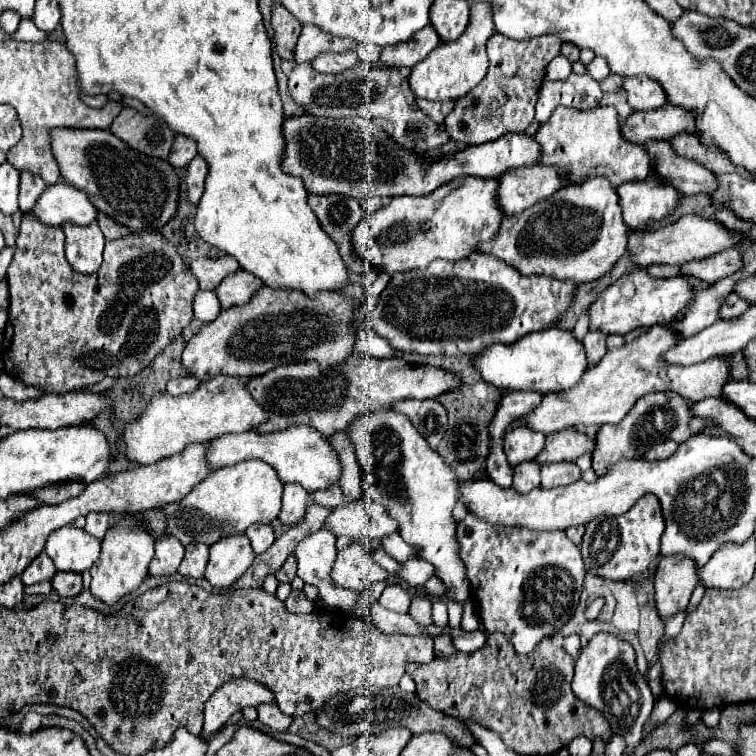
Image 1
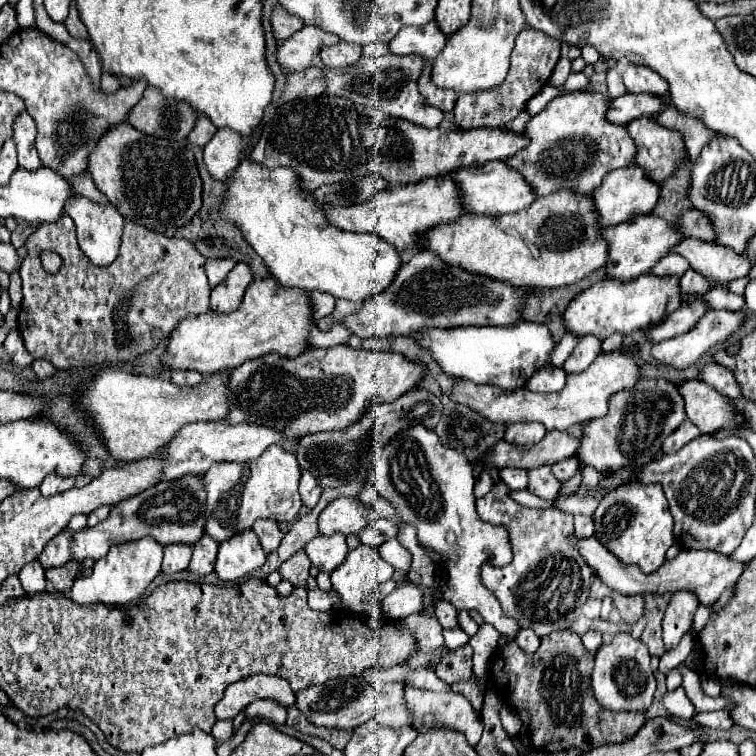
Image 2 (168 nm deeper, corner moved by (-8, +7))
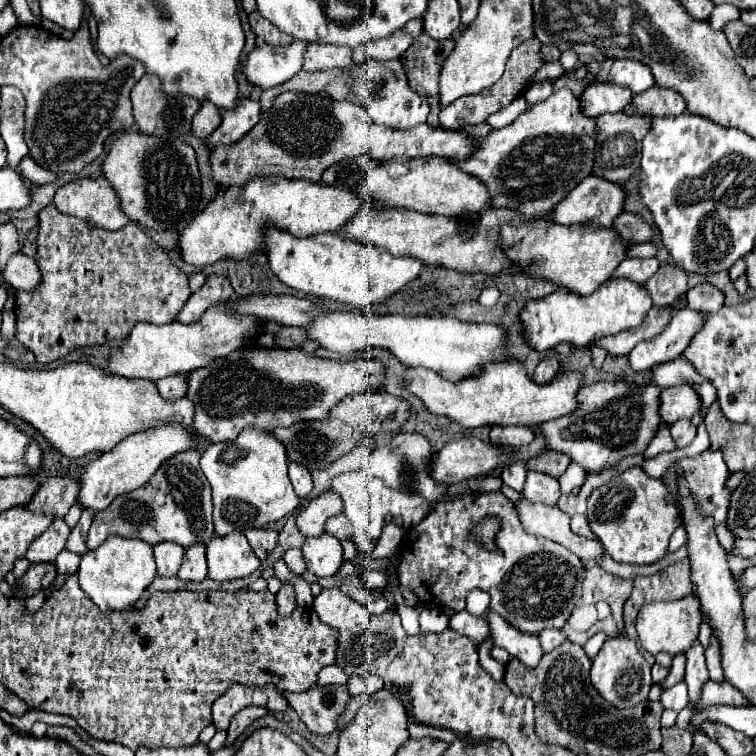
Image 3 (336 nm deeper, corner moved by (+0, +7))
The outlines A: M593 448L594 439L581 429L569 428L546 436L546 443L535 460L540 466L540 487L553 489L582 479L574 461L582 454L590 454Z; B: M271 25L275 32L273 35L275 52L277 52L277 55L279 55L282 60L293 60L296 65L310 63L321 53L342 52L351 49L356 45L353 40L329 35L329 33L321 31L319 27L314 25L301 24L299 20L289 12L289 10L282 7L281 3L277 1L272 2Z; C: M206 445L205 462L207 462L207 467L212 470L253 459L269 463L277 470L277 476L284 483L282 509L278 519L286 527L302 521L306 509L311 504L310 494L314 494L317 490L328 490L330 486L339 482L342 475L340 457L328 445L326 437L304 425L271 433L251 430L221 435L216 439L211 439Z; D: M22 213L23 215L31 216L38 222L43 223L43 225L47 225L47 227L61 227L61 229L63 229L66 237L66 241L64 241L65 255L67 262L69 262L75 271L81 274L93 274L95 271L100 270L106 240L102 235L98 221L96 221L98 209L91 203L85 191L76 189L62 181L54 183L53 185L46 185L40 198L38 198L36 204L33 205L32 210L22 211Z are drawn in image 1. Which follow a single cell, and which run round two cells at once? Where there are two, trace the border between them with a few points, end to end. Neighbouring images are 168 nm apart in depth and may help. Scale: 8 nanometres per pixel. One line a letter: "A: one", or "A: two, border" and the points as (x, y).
A: two, border (573, 462), (549, 462), (540, 466)
B: two, border (302, 24), (292, 50), (292, 59)
C: two, border (284, 484), (298, 482), (309, 494)
D: two, border (95, 220), (83, 225), (67, 221), (60, 226)

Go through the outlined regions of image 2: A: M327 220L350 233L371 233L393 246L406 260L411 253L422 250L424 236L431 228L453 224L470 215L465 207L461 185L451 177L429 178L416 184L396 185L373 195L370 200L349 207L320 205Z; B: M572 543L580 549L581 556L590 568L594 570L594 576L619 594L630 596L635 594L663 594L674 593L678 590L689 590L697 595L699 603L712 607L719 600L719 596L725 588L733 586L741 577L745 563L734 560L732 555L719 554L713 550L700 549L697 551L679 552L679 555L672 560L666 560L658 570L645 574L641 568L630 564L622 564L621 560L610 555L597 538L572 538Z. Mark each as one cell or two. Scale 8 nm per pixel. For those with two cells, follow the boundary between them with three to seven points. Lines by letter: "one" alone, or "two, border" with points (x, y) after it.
A: one
B: one

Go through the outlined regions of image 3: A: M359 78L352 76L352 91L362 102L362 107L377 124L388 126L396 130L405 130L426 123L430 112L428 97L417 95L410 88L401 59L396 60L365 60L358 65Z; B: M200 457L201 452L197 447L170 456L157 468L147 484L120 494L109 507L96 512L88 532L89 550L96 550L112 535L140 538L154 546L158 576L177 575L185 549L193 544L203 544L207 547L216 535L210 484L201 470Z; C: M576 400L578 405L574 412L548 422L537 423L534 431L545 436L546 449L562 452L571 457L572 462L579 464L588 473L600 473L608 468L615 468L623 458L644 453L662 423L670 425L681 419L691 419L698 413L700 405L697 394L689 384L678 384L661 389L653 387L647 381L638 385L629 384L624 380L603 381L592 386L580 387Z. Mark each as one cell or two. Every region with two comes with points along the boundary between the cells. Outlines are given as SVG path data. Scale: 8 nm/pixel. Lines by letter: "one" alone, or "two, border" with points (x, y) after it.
A: one
B: two, border (154, 547), (160, 541), (168, 540), (179, 543), (185, 548)
C: two, border (662, 389), (658, 396), (659, 403), (657, 405), (657, 414), (661, 423)

